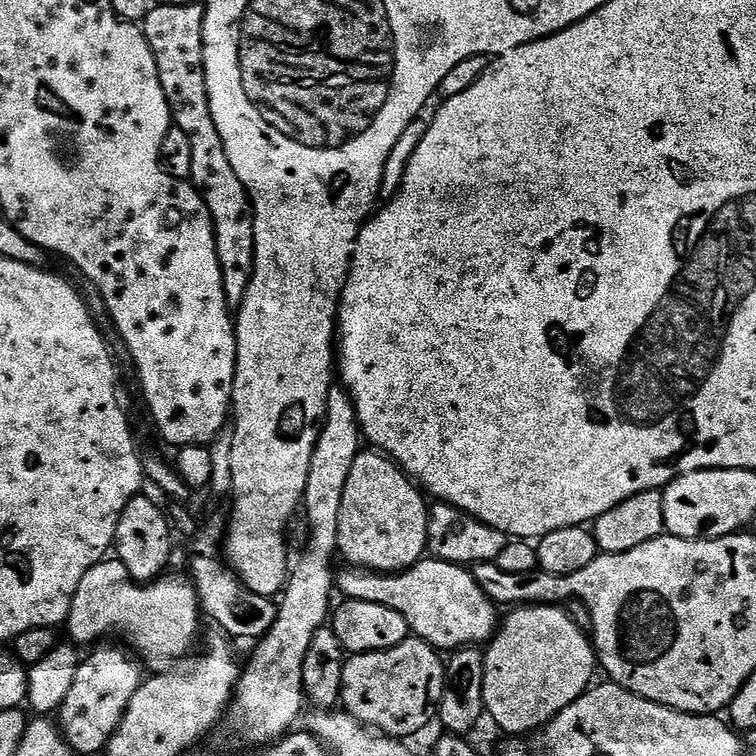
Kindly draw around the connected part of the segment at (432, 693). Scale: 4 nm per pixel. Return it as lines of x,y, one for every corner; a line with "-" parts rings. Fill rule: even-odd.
409,638
385,652
362,652
345,659
342,672
340,704
343,711
353,716
361,725
388,737
408,738
420,732
431,720
435,721
444,697
446,664
441,653
424,640

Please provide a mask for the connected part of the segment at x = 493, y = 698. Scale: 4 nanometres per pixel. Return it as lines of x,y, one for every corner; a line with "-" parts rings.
533,604
531,606
520,606
512,612
508,617
503,617
502,623
499,625
498,631
492,637
484,652
484,707
487,715
492,715
492,720
504,732
532,732
535,728
543,729
549,720
558,715
568,704
574,703
579,696
584,695
589,688
593,687
594,681
598,676
598,657
593,641
590,639
589,633
575,625
571,618
560,606
550,604

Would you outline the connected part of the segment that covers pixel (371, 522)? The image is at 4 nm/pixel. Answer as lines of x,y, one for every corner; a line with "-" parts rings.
361,450
354,458
354,466
350,466
346,490
342,490
342,511
338,514
336,543
339,555
345,556
352,563
349,565
356,570
395,574
412,568
426,556
429,507
425,493
400,465
379,450

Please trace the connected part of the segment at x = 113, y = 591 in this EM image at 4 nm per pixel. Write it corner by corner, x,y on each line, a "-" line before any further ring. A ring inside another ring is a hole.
120,559
101,560
88,571
82,582
78,582
66,621
67,639
77,645
95,645
100,642
95,640
103,636
121,636
125,640
123,643
152,670
164,670
183,661
193,651
191,648
200,632
200,599
187,579
164,579
137,582

